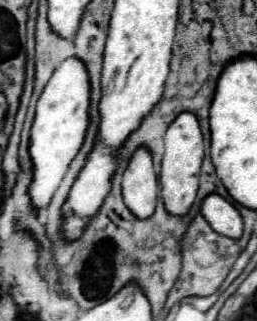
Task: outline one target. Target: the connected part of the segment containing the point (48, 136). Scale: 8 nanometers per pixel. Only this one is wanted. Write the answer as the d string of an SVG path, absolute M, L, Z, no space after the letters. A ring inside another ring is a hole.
M65 59L55 73L51 75L49 83L45 85L39 101L37 101L37 113L31 127L31 159L35 165L33 183L29 187L33 205L43 211L49 205L49 199L57 191L69 163L79 153L87 123L91 123L87 111L91 107L91 81L87 79L87 67L79 63L79 59Z

